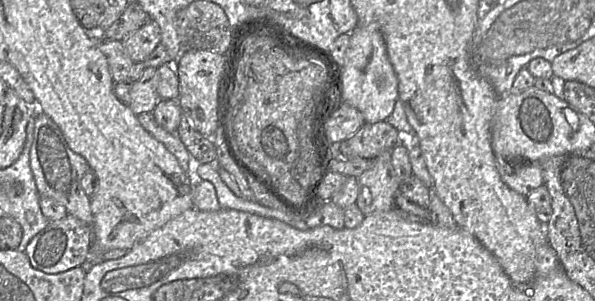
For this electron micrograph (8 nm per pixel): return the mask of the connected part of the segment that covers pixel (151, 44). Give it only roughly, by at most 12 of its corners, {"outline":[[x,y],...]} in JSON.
{"outline":[[149,19],[120,42],[133,63],[143,62],[161,43]]}

